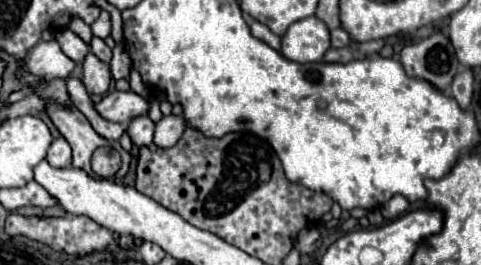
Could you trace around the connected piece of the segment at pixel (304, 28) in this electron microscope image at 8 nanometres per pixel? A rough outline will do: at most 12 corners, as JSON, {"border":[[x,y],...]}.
{"border":[[316,16],[284,32],[280,52],[292,62],[318,62],[330,32]]}

